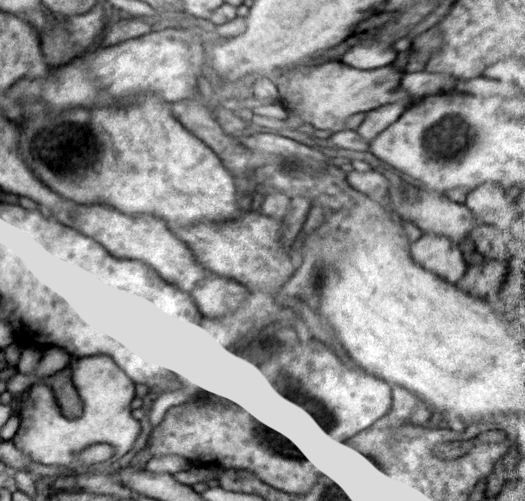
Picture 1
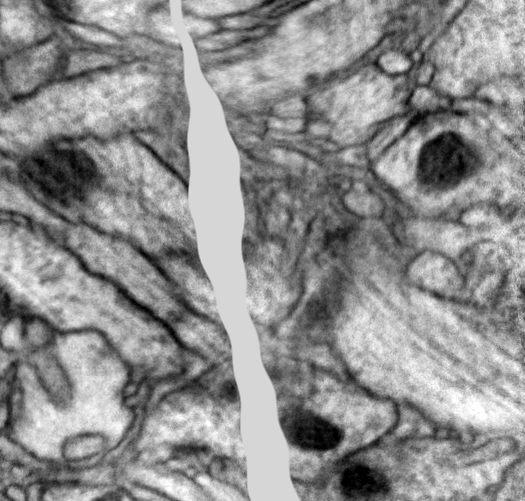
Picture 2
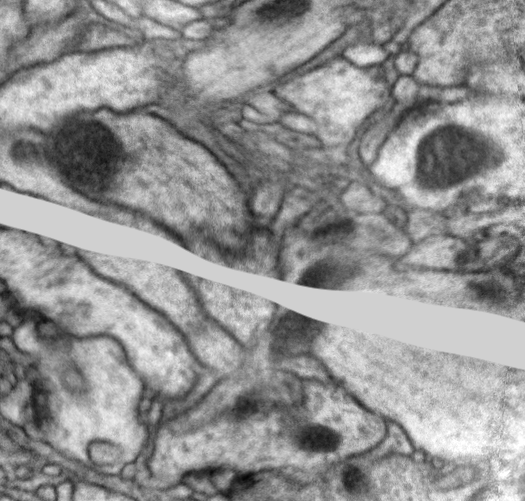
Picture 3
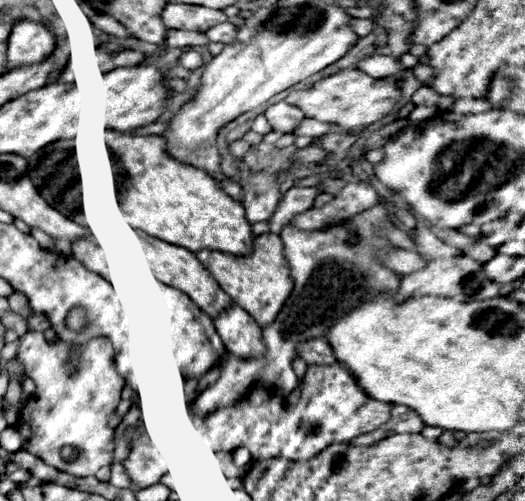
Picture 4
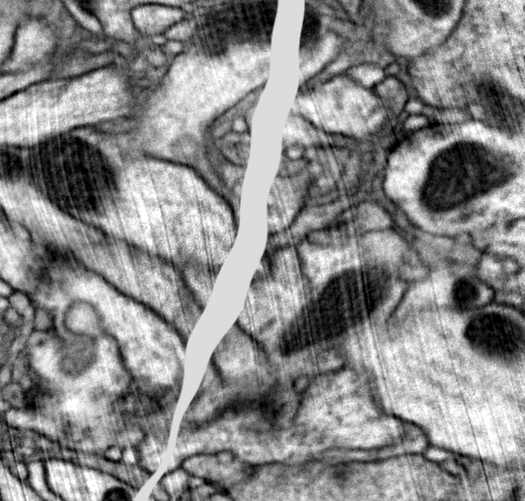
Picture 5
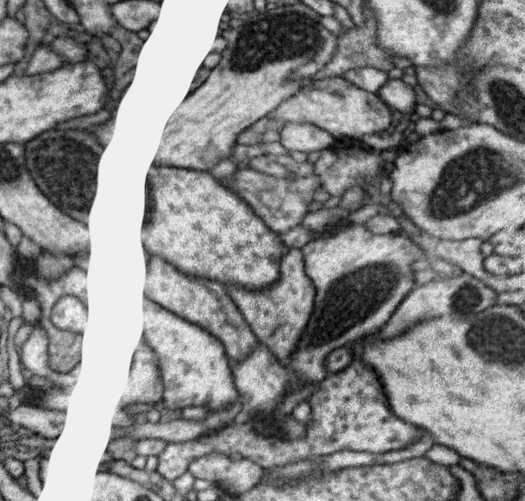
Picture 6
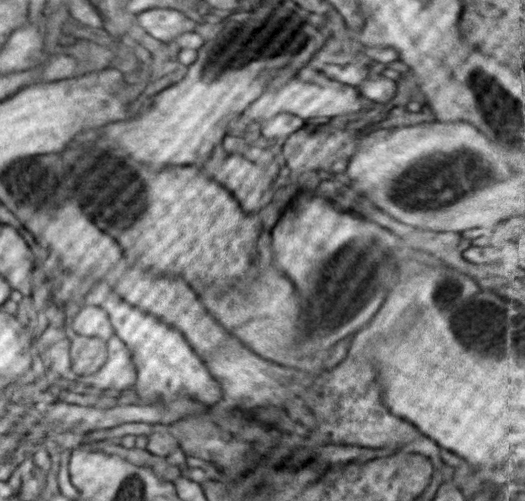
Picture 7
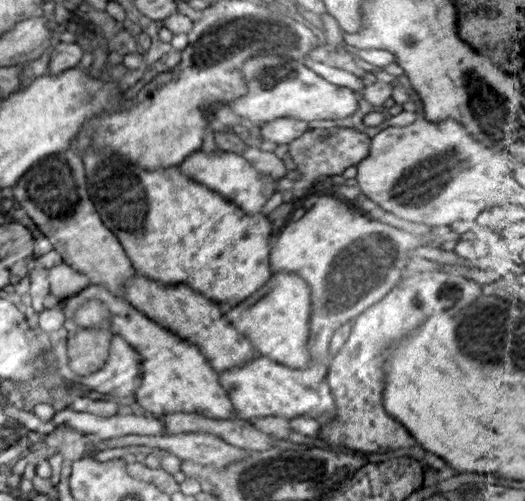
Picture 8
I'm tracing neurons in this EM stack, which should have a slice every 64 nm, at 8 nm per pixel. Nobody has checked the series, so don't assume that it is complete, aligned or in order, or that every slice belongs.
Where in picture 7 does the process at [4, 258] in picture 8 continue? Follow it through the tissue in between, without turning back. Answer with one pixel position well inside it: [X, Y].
[4, 247]

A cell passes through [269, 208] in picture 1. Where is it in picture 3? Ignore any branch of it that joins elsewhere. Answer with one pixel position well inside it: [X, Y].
[266, 203]

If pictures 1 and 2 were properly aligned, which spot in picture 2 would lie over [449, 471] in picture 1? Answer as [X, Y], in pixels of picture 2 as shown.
[458, 479]

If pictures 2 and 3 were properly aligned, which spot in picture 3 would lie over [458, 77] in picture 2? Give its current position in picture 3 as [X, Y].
[448, 65]

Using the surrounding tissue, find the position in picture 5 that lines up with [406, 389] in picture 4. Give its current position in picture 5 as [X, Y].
[410, 405]

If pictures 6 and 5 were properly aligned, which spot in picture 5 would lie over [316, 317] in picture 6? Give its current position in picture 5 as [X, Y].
[315, 316]

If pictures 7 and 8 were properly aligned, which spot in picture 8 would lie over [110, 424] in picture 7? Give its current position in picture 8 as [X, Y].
[110, 435]

